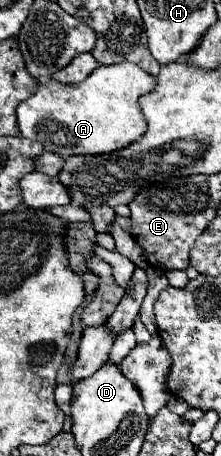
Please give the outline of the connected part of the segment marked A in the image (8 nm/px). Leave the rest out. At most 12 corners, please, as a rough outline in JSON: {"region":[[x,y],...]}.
{"region":[[134,63],[48,81],[18,129],[50,153],[106,155],[146,133]]}

